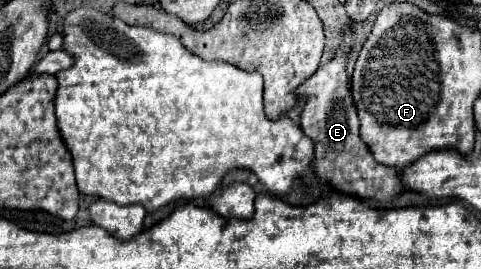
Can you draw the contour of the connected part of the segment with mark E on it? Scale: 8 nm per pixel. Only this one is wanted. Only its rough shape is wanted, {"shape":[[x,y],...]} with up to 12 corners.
{"shape":[[337,56],[299,90],[313,172],[335,192],[395,200],[399,170],[375,162],[359,138]]}

